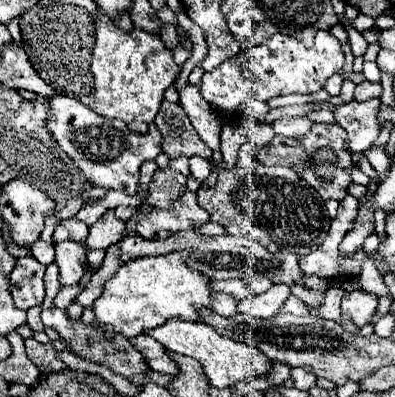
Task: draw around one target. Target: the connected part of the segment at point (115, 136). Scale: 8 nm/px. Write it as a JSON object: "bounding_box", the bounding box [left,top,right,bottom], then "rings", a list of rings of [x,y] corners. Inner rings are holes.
{"bounding_box":[48,94,162,194],"rings":[[[64,94],[52,96],[48,100],[48,108],[48,132],[92,186],[122,190],[124,194],[138,194],[140,166],[160,154],[162,136],[158,134],[158,128],[154,124],[150,124],[150,130],[146,134],[130,134],[128,126],[122,120],[106,120],[86,108],[82,102]]]}

